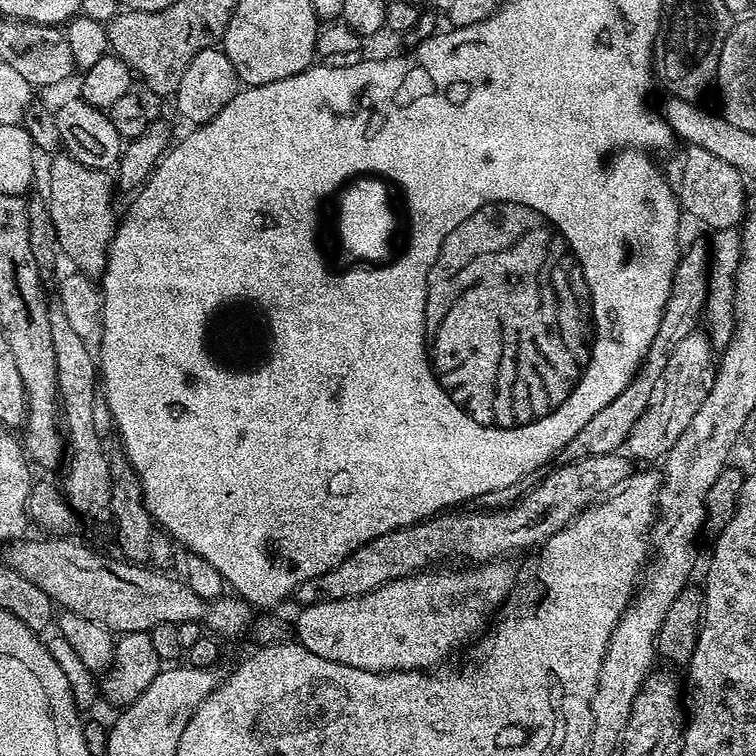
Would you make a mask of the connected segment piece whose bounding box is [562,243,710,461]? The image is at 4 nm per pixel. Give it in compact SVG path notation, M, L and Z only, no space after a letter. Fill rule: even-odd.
M707 243L692 244L687 248L688 245L681 251L680 260L676 264L670 298L666 298L658 334L654 334L654 342L650 342L648 352L642 358L634 378L630 378L626 390L622 390L622 394L618 394L618 398L614 398L610 406L598 410L598 414L594 414L594 418L590 418L590 422L586 422L586 426L582 426L578 434L574 434L574 438L564 447L562 456L565 461L585 460L611 452L619 453L628 443L630 430L634 430L634 422L638 422L638 418L642 418L653 400L657 399L658 389L664 383L666 362L670 362L670 354L674 354L678 342L682 342L686 334L697 331L699 324L696 323L701 323L708 301L710 248Z

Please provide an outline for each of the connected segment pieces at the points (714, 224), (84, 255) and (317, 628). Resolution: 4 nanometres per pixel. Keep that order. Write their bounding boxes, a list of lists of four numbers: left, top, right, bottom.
[[678,147,746,230],[47,153,118,278],[295,564,512,670]]

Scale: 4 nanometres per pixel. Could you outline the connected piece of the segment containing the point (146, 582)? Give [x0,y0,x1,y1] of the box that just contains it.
[3,538,254,636]

